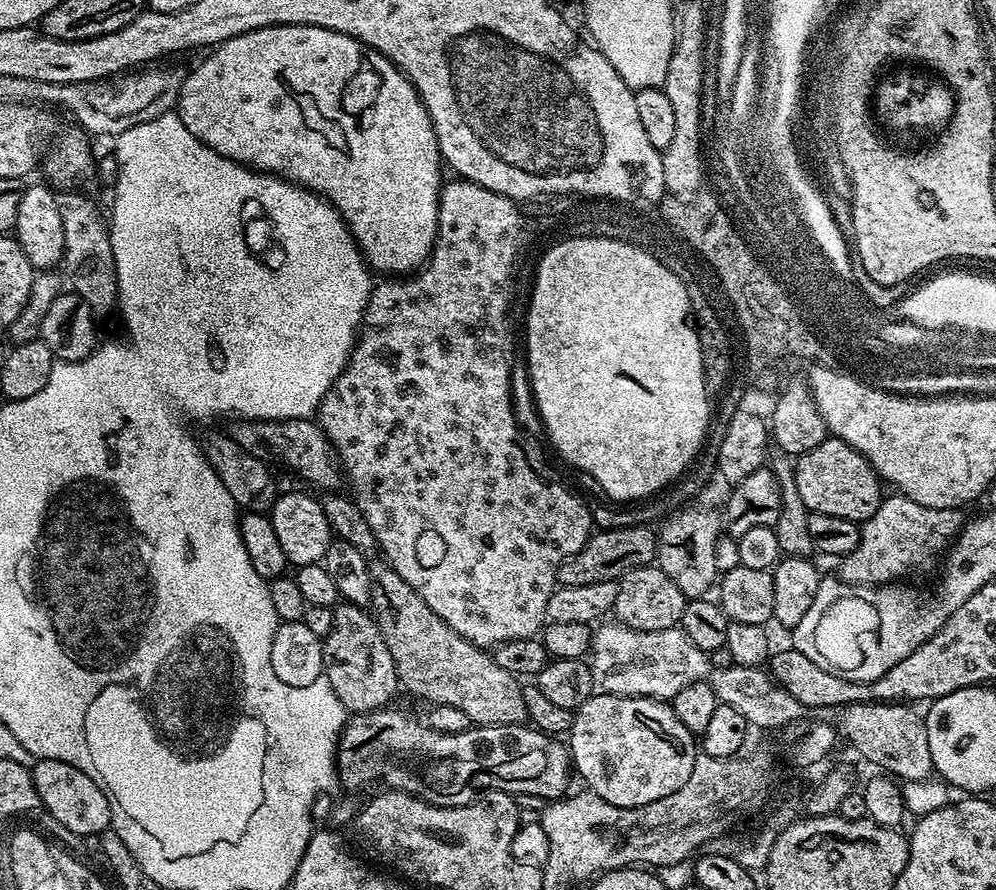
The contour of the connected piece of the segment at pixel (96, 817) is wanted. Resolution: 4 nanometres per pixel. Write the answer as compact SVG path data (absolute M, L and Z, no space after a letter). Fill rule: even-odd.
M36 760L32 768L32 777L34 778L34 786L40 795L43 811L48 811L66 831L73 832L76 836L93 835L92 837L101 832L109 831L112 822L112 807L108 804L108 793L98 787L89 776L82 774L82 770L57 760Z

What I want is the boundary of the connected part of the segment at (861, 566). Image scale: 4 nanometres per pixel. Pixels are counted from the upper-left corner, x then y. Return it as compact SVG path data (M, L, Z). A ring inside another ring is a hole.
M892 494L889 500L888 497L881 499L878 510L860 524L860 541L856 549L839 561L839 579L853 586L883 586L899 581L899 576L908 576L926 567L928 560L934 559L940 551L943 553L964 527L964 514L954 508L922 506L909 496L899 494Z

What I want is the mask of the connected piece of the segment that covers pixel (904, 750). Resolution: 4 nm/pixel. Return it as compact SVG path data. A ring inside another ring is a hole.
M879 702L845 704L835 713L835 716L837 716L836 722L834 721L834 728L843 739L845 736L870 763L877 764L880 767L877 769L883 770L904 782L908 780L927 780L934 772L932 759L930 758L928 735L924 725L924 716L921 713L916 713L912 708L915 707L908 704L882 704Z

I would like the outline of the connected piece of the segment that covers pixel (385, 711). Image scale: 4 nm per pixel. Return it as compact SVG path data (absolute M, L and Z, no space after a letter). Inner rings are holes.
M395 707L380 708L377 712L362 712L353 715L344 725L343 733L339 744L336 745L336 774L339 787L344 787L348 792L364 792L367 788L372 788L375 784L384 784L385 789L398 792L408 792L412 796L419 796L420 799L433 804L439 808L462 808L466 804L471 804L477 799L476 788L481 790L500 791L503 794L513 792L516 796L541 796L544 802L551 802L563 797L569 791L568 775L573 775L572 757L568 755L568 749L559 739L553 738L547 732L537 732L535 728L527 723L523 724L485 724L483 726L473 726L458 734L442 734L435 732L433 728L420 724L412 716L407 716L404 712L395 712Z

